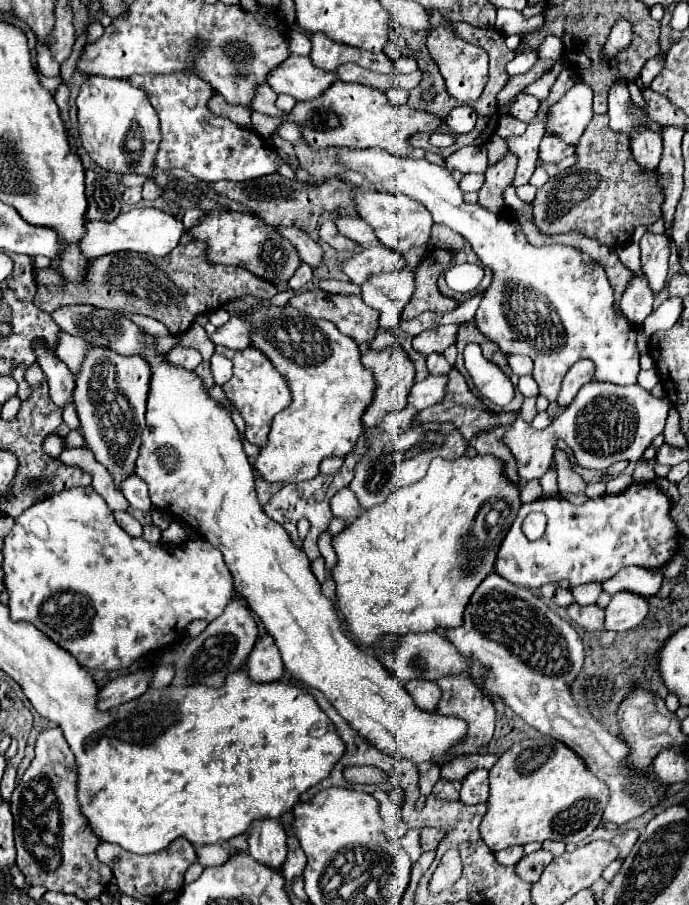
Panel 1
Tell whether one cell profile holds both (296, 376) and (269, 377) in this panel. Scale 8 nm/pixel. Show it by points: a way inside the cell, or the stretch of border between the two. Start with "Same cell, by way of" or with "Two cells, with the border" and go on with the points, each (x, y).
Two cells, with the border (251, 347), (259, 350), (264, 357), (267, 357), (268, 361), (271, 361), (271, 364), (285, 377), (292, 394), (291, 405), (273, 418), (269, 432)

